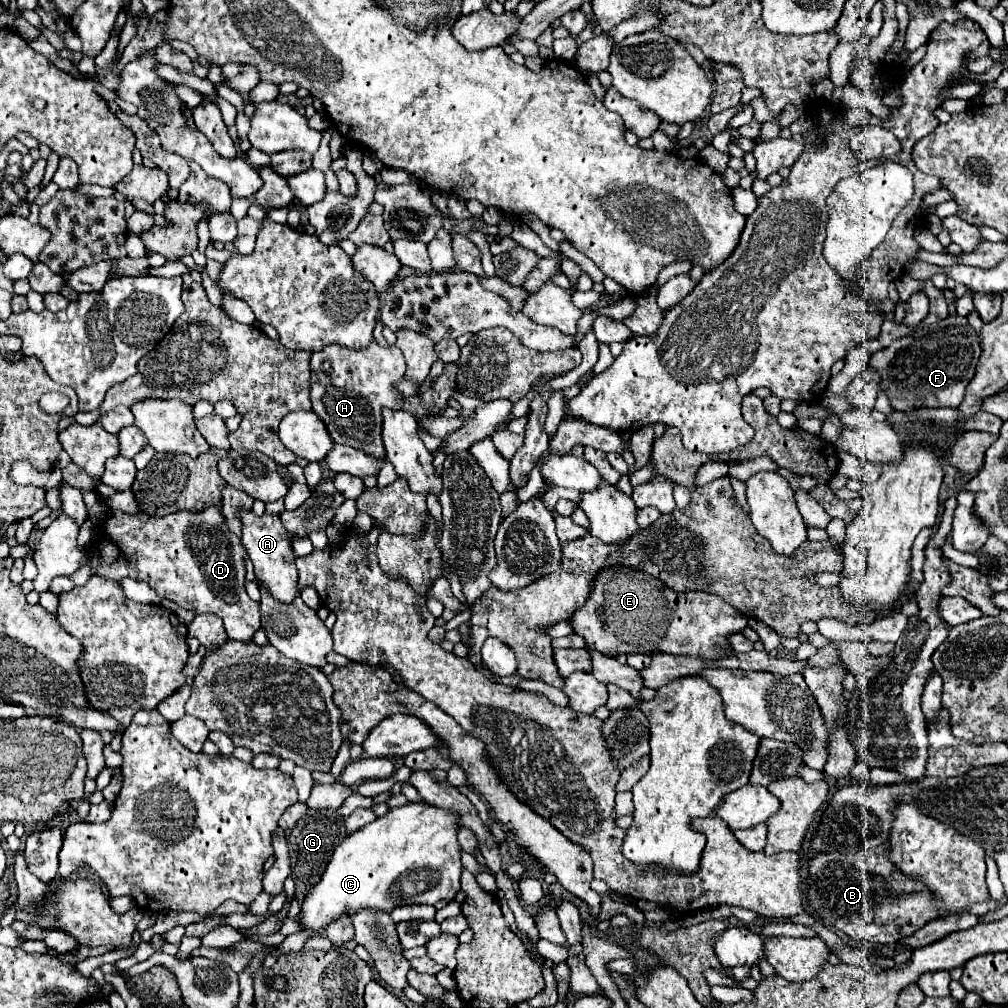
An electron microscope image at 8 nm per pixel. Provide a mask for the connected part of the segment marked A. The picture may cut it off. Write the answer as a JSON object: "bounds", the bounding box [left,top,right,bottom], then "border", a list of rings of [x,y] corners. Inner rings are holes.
{"bounds":[241,510,297,602],"border":[[[241,510],[241,540],[247,550],[247,556],[251,558],[255,566],[255,574],[261,586],[265,586],[273,598],[279,602],[291,602],[297,596],[297,568],[295,568],[295,554],[289,542],[289,534],[281,524],[281,518],[277,514],[261,514],[255,516],[251,510]]]}

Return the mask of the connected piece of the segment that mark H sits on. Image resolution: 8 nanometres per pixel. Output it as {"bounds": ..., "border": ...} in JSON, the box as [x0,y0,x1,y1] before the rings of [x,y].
{"bounds":[311,342,405,460],"border":[[[373,342],[365,350],[349,350],[341,344],[329,344],[311,356],[311,410],[323,420],[329,436],[335,444],[353,446],[375,460],[385,458],[385,446],[381,442],[381,410],[401,410],[405,396],[393,388],[395,382],[405,378],[405,358],[397,346],[379,346]]]}

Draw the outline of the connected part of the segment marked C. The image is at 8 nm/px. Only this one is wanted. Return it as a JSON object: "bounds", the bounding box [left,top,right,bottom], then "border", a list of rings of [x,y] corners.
{"bounds":[299,802,461,932],"border":[[[407,802],[405,806],[391,808],[385,816],[363,826],[347,836],[333,852],[325,874],[319,884],[307,890],[303,910],[299,914],[307,932],[327,928],[329,922],[339,918],[347,908],[375,908],[391,912],[393,906],[403,904],[437,904],[439,900],[451,902],[461,890],[461,846],[457,840],[461,820],[451,810],[437,810],[425,802]]]}

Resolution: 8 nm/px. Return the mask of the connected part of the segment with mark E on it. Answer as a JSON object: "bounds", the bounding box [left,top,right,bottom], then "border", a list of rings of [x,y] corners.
{"bounds":[569,566,747,658],"border":[[[609,566],[597,572],[589,600],[571,614],[569,622],[573,632],[577,632],[589,648],[605,656],[665,652],[721,658],[723,652],[731,652],[727,636],[731,632],[741,632],[747,626],[747,616],[719,596],[707,592],[679,594],[641,570]]]}

